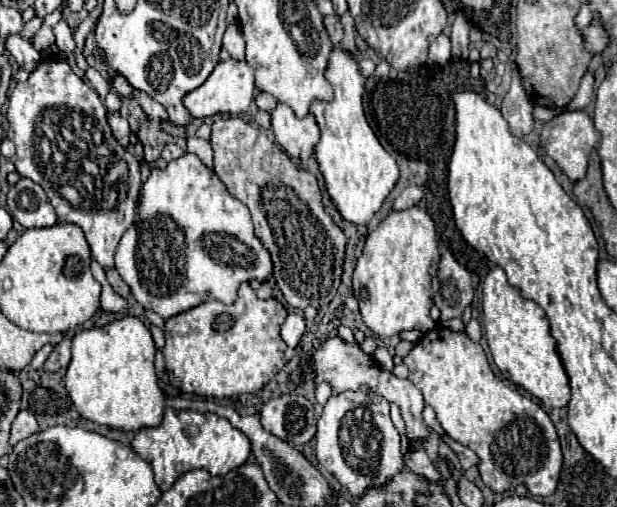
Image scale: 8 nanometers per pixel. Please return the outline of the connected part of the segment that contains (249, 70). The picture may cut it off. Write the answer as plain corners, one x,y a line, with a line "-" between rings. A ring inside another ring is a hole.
228,59
224,63
218,63
214,71
210,73
210,77
204,81
204,85
200,85
200,89
194,89
192,93
188,93
188,97
184,97
186,109
194,117
208,117
216,113
240,115
248,111
254,99
254,79
256,79
254,71
256,69
252,65
248,65
246,61
238,61
238,59

